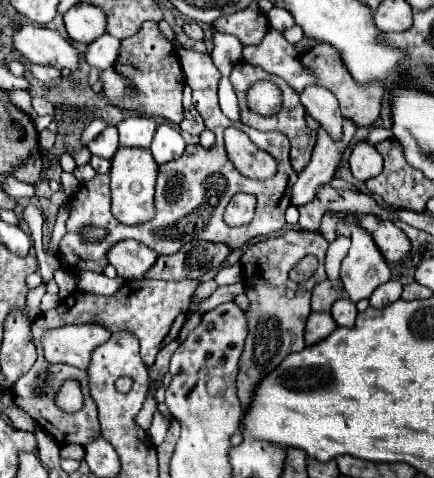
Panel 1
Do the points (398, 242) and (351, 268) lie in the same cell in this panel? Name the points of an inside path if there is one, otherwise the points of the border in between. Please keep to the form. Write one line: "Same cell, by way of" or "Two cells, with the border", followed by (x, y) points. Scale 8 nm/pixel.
Two cells, with the border (356, 215), (360, 220), (360, 225), (372, 234), (378, 249), (384, 255), (384, 259), (391, 265)

